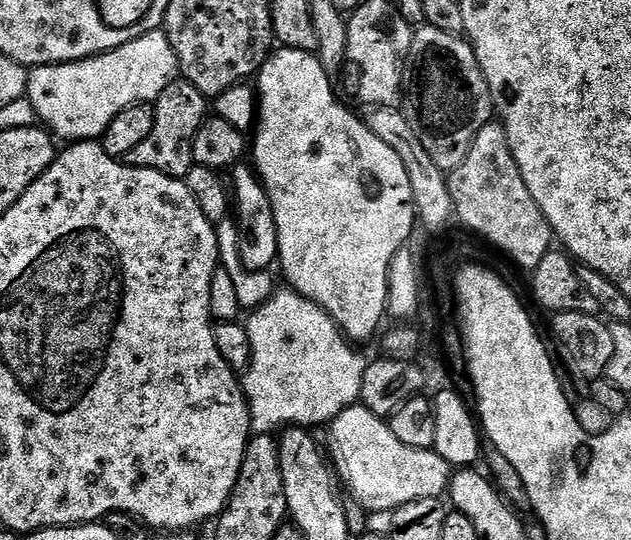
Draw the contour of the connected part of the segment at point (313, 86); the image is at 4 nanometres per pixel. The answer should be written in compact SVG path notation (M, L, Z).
M276 48L257 74L257 124L254 126L253 153L255 162L253 168L265 191L269 195L269 203L273 203L273 219L277 219L277 243L279 244L278 264L283 264L283 277L288 286L300 293L305 299L317 304L335 321L337 328L343 333L347 341L367 341L375 332L380 332L379 324L383 316L388 316L387 308L387 280L393 259L400 249L408 244L411 228L416 228L417 214L413 199L413 186L409 184L409 174L405 172L405 163L368 127L362 116L354 117L341 102L335 98L335 89L331 86L332 78L323 70L315 53L306 53L296 49Z

